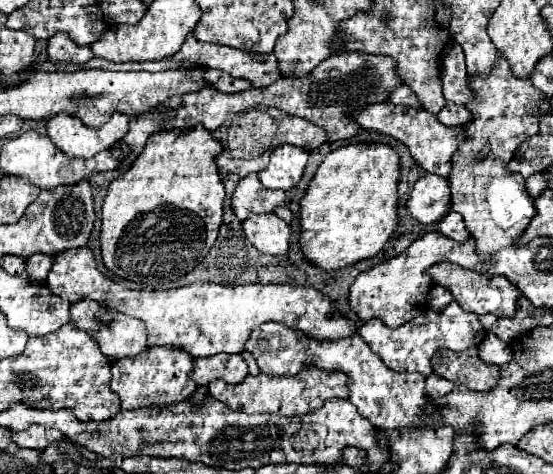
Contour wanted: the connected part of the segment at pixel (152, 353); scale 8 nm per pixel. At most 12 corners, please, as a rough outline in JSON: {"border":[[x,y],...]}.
{"border":[[152,347],[112,365],[122,409],[168,407],[196,391],[186,351]]}

